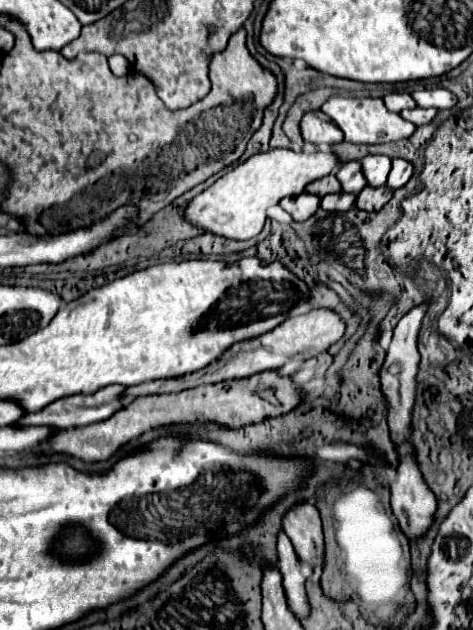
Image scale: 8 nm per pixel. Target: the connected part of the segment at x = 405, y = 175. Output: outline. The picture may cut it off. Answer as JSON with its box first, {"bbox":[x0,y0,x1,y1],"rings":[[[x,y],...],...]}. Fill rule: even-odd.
{"bbox":[387,159,413,189],"rings":[[[393,159],[393,167],[391,167],[391,173],[389,173],[389,179],[387,179],[387,187],[391,189],[399,189],[403,187],[413,175],[413,165],[405,159]]]}

